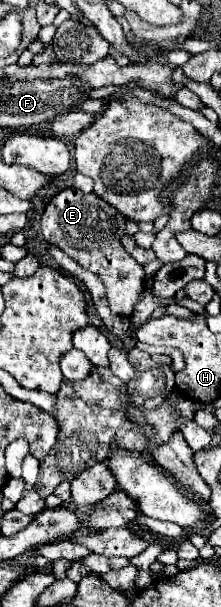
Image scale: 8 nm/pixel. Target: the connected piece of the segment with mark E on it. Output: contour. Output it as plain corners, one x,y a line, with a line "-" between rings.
66,188
58,192
42,214
42,234
48,244
58,246
82,268
100,276
106,286
106,298
110,310
118,316
130,318
134,306
140,302
144,284
144,268
126,252
122,238
126,234
126,218
120,210
104,202
100,196
82,194
78,188

